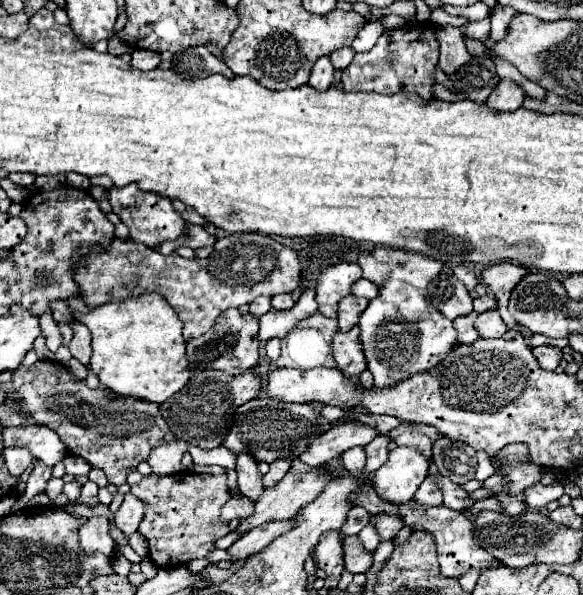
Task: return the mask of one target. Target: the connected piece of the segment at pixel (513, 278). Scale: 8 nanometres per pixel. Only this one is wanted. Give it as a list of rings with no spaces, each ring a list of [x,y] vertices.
[[[511,262],[487,266],[487,268],[481,272],[481,276],[485,276],[485,286],[487,286],[487,290],[492,290],[493,293],[495,293],[495,298],[497,298],[498,303],[498,312],[505,324],[514,329],[521,327],[521,334],[525,341],[529,341],[533,333],[513,319],[508,311],[508,301],[513,286],[515,286],[525,274],[527,274],[525,268],[519,268],[517,264],[511,264]]]

